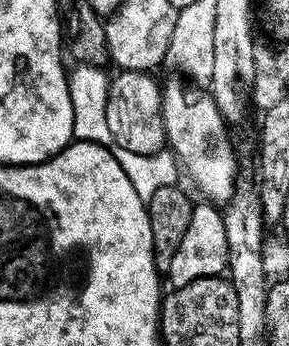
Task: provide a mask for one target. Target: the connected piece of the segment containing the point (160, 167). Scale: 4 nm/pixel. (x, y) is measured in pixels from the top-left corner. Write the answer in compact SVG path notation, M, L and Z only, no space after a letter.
M83 64L77 65L75 67L76 71L71 71L70 77L68 79L68 91L70 92L70 100L72 101L72 107L74 108L74 128L72 129L72 137L77 142L93 142L94 144L98 144L99 146L106 146L108 150L112 153L113 156L116 157L118 160L118 164L122 164L122 168L126 172L126 176L130 176L130 184L134 184L134 192L138 192L138 196L142 199L147 199L150 196L154 196L154 192L158 192L158 188L166 188L167 186L175 186L182 178L182 170L181 167L178 165L175 157L171 153L168 152L161 152L158 154L153 154L151 156L146 154L135 154L134 152L130 152L128 149L125 148L122 144L118 144L117 142L112 141L112 137L110 136L110 124L106 124L106 100L108 99L108 84L110 81L109 75L104 75L105 72L99 66L86 66Z

